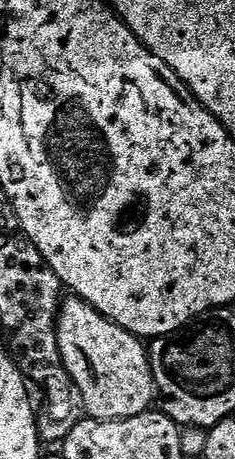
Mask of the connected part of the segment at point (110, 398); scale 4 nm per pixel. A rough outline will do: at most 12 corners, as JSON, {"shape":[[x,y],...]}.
{"shape":[[83,299],[57,352],[91,419],[143,411],[147,351]]}

